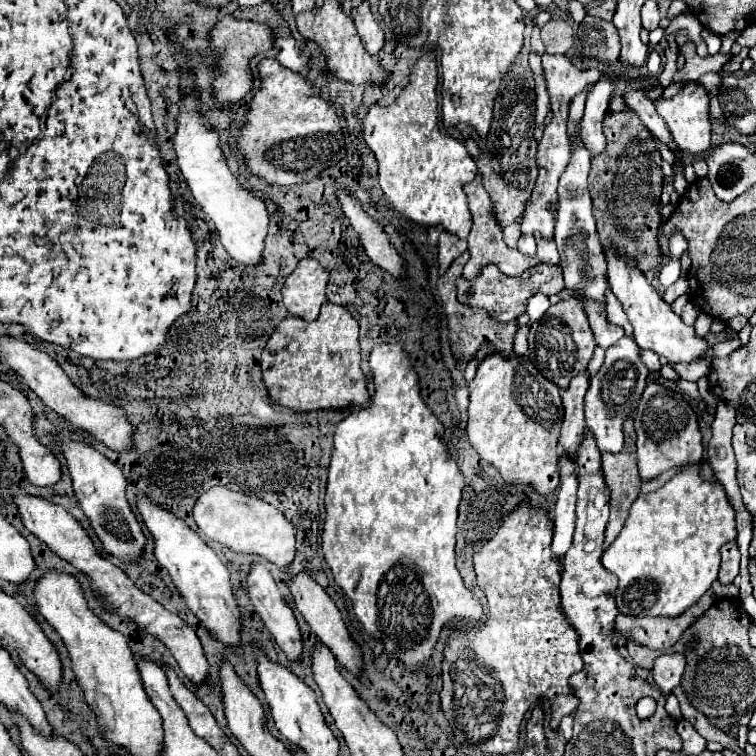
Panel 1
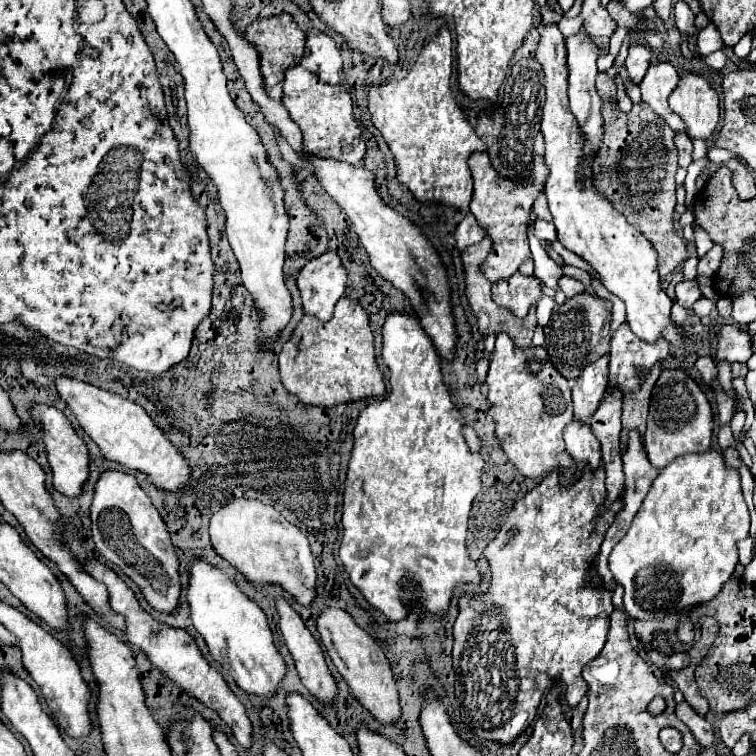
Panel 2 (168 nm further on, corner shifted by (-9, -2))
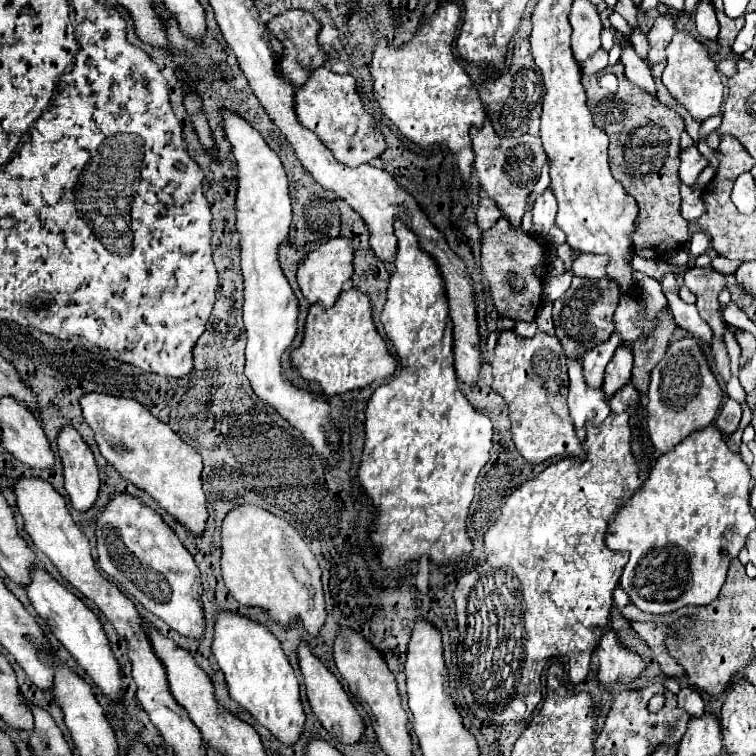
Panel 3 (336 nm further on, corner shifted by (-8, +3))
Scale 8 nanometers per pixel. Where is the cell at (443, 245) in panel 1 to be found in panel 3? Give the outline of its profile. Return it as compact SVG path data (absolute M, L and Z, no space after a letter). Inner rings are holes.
M482 194L478 210L476 210L476 224L480 230L488 230L498 218L502 216L502 212L496 208L496 204L492 204L492 200L488 200L488 196Z

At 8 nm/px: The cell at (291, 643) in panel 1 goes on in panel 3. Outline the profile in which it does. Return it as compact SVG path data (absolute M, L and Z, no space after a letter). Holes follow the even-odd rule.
M300 640L298 644L298 662L300 662L300 670L302 670L302 676L304 676L304 682L306 682L306 694L308 694L308 702L316 714L316 718L322 722L322 726L336 738L340 738L344 744L354 744L358 742L362 730L364 730L364 724L362 724L362 718L360 714L356 712L354 704L350 702L348 694L344 692L340 680L320 662L320 658L316 658L316 654L312 652L312 648Z

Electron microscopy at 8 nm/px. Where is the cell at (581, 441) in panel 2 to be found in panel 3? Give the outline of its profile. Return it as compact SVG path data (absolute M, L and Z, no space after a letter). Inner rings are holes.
M568 362L568 376L570 376L570 392L568 392L568 408L570 420L574 430L582 430L590 422L604 422L610 414L610 406L604 402L602 390L588 388L584 384L580 362Z

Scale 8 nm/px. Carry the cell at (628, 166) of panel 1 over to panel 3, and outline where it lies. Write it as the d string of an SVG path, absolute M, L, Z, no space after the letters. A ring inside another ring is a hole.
M618 62L616 66L606 66L600 74L592 74L592 76L582 76L582 84L586 88L586 96L588 96L588 108L594 116L594 124L596 128L604 130L610 138L610 146L608 146L608 156L610 156L610 170L612 176L624 186L624 190L636 200L640 212L638 212L638 228L636 228L636 254L642 258L652 258L658 260L662 254L666 254L668 250L676 250L680 246L684 246L688 242L688 222L682 218L680 214L680 190L678 190L678 166L680 166L680 132L684 130L684 122L682 118L662 106L654 96L648 96L646 92L640 92L640 88L636 88L634 84L628 84L626 76L624 76L624 66ZM612 72L618 78L618 90L616 92L608 92L604 88L598 86L598 76Z

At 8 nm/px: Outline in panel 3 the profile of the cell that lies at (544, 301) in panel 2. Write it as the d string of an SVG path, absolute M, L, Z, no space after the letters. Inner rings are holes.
M567 271L564 276L558 278L546 278L544 280L544 292L542 292L542 300L544 302L554 302L558 298L564 296L564 292L570 288L573 276Z

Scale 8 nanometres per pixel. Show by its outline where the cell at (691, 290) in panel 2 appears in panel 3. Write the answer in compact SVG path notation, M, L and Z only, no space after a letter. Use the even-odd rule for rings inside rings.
M688 268L684 272L684 286L696 296L700 316L710 324L714 338L724 338L724 324L718 314L718 294L726 288L726 276L712 268Z

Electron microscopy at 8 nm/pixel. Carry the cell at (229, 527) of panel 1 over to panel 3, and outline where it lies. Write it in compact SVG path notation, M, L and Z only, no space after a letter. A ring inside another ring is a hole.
M254 504L230 510L222 522L220 538L222 576L230 594L240 604L264 608L280 624L300 620L316 636L326 620L324 592L320 566L304 538L284 518Z

